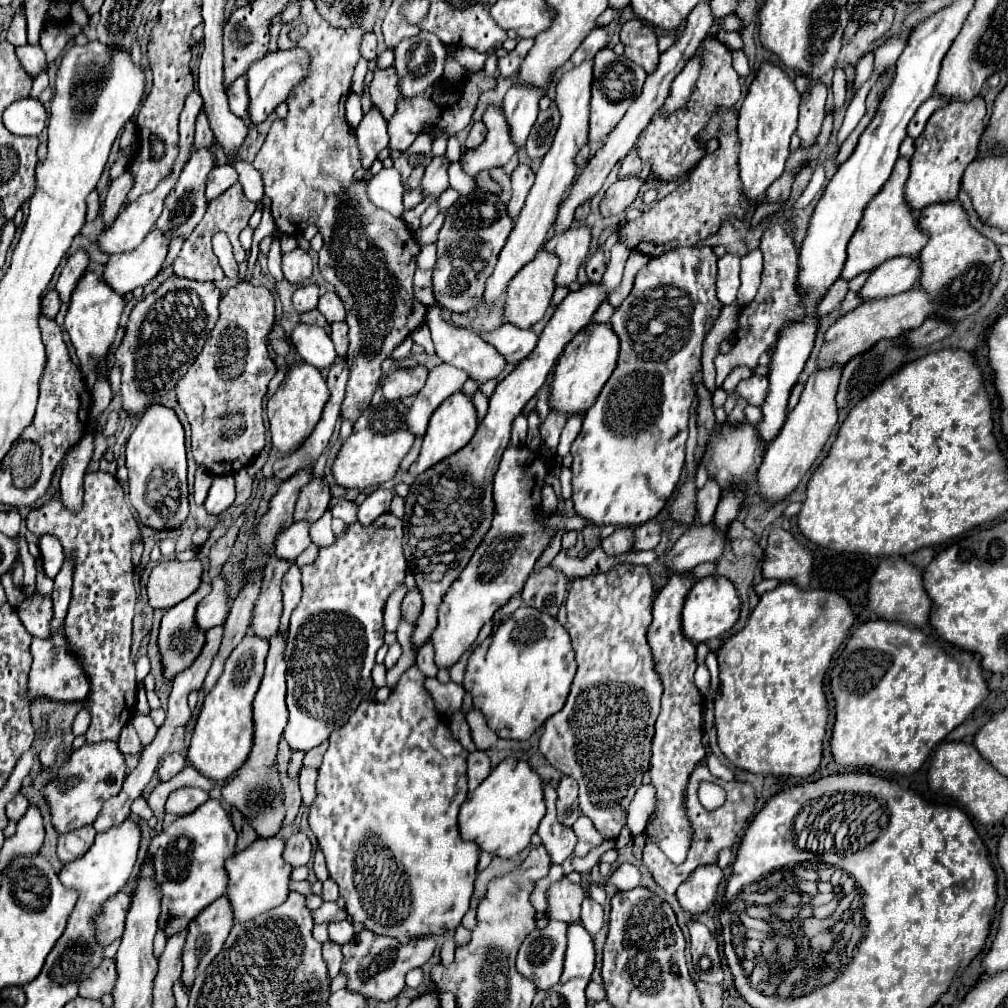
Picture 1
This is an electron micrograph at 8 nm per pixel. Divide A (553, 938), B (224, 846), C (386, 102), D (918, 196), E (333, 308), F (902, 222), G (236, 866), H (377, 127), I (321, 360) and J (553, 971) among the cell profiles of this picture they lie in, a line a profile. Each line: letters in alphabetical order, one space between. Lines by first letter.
A J
B
C
D
E
F
G
H
I

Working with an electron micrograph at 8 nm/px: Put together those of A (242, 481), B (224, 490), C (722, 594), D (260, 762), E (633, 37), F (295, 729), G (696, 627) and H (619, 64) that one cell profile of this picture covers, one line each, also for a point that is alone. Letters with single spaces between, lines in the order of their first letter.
A
B
C G
D
E
F
H

